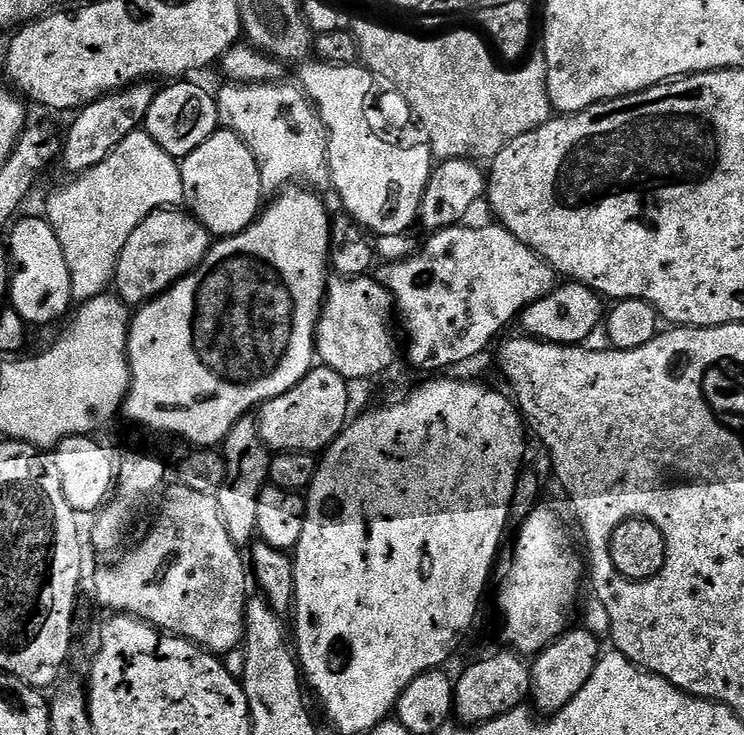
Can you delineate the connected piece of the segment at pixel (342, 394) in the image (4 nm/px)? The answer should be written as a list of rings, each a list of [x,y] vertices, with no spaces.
[[[314,366],[302,378],[302,382],[298,382],[298,386],[260,405],[258,409],[260,437],[269,452],[320,454],[328,449],[339,438],[350,420],[348,403],[351,402],[352,396],[348,393],[348,388],[349,381],[344,380],[342,374],[338,374],[338,370]]]

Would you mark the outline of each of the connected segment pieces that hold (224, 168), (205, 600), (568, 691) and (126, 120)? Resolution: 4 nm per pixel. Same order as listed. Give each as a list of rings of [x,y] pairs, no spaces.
[[[218,130],[198,150],[183,157],[180,164],[184,204],[213,237],[233,236],[246,230],[262,211],[260,175],[254,154],[238,134]]]
[[[183,486],[175,487],[169,487],[163,493],[164,505],[152,529],[145,534],[144,541],[133,552],[125,551],[121,564],[97,570],[96,600],[102,607],[109,608],[109,613],[134,616],[157,630],[183,636],[213,654],[223,654],[241,647],[244,639],[244,609],[249,595],[250,572],[245,557],[244,560],[240,557],[241,549],[232,541],[230,534],[226,534],[226,522],[215,495],[198,494],[198,490]]]
[[[569,627],[568,631],[561,634],[553,644],[548,644],[536,653],[531,661],[532,695],[530,700],[535,711],[545,717],[553,716],[555,712],[561,712],[571,702],[574,694],[578,694],[578,690],[582,690],[582,686],[586,686],[586,682],[590,682],[590,674],[594,674],[600,661],[601,637],[588,631],[587,627],[579,627]]]
[[[152,82],[129,84],[119,92],[109,92],[99,100],[85,104],[71,117],[72,125],[68,128],[68,136],[62,140],[62,161],[68,174],[79,174],[98,166],[131,132],[137,131],[143,125],[146,114],[150,110],[150,102],[158,91]]]

